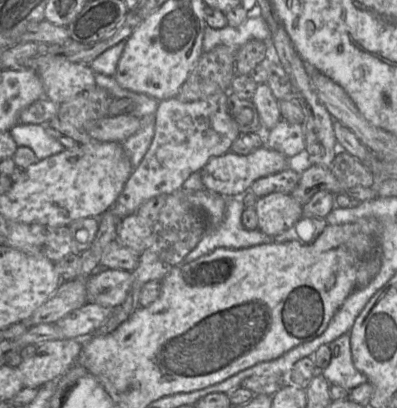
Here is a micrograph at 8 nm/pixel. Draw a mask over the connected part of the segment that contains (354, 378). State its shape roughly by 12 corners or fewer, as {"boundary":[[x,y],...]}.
{"boundary":[[349,334],[328,345],[331,361],[318,372],[351,390],[368,381],[353,364]]}

